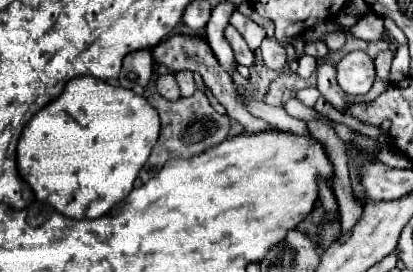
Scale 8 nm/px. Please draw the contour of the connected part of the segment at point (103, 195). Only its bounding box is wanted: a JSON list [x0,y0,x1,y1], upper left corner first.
[18,76,160,218]

